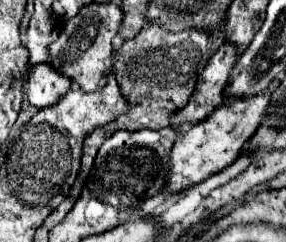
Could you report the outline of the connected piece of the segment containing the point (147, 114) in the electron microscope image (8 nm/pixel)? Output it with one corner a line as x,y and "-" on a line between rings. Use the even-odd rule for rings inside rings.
145,25
143,31
139,31
133,39
125,41
115,51
109,73
115,73
119,89
123,89
123,95
131,101
131,109
127,109
123,117
115,117
111,123
93,129
87,135
87,141
83,143
83,165
91,167
101,143
119,129
139,131
139,129
167,127
171,113
187,105
195,89
195,81
211,55
213,55
211,35
201,29
167,33
157,25

